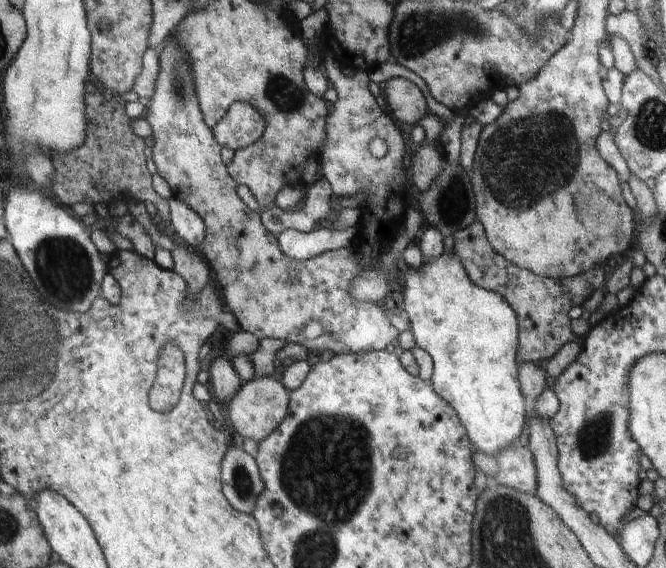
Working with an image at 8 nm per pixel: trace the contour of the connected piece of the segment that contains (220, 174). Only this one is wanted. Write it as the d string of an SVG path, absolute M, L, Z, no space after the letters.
M165 40L160 47L159 54L159 71L158 78L156 78L156 84L153 90L153 95L151 96L151 104L146 106L144 110L144 117L150 123L153 131L154 145L152 146L153 150L153 161L156 164L157 173L169 183L171 190L171 196L180 202L186 203L188 208L191 208L206 224L206 240L202 242L202 252L204 256L210 260L210 266L218 278L218 284L220 284L220 290L224 294L224 300L228 304L228 308L234 312L234 316L238 318L240 322L240 329L256 335L259 339L261 338L278 338L278 340L286 340L288 343L296 342L299 345L305 346L310 352L331 352L334 355L341 355L344 353L362 353L370 350L382 350L387 347L388 344L391 344L393 340L397 340L398 330L396 330L390 323L389 317L383 314L381 307L376 306L370 302L359 301L354 297L350 297L349 284L350 278L354 278L357 274L360 274L360 271L364 270L363 266L359 263L358 258L352 254L352 250L332 250L332 252L324 252L320 256L314 256L310 260L290 260L286 258L286 254L282 254L282 250L278 250L278 242L272 234L266 232L266 228L262 226L260 222L260 216L256 212L252 212L236 194L236 184L234 180L228 176L228 171L226 170L227 166L222 163L220 159L220 150L221 146L214 140L212 129L204 122L202 111L199 105L199 100L197 97L197 92L195 89L195 78L194 73L191 73L191 62L187 61L187 52L178 45L175 45L170 40Z

